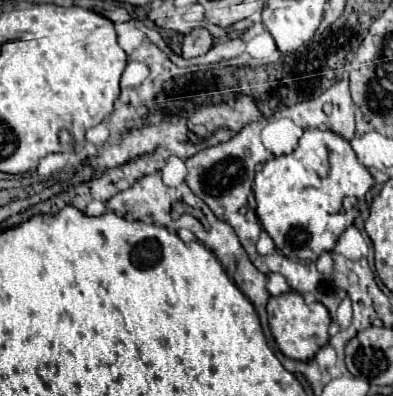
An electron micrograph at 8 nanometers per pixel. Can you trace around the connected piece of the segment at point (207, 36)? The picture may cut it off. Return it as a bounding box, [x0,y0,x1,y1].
[183,27,213,59]

